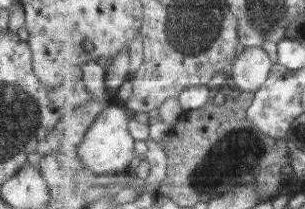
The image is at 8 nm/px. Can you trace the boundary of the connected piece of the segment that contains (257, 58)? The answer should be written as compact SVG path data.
M263 46L243 48L232 69L232 82L248 92L264 87L275 69L271 53Z

